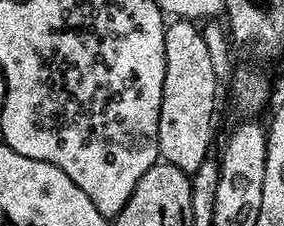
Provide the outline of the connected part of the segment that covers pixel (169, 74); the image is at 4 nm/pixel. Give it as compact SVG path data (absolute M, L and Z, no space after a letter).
M174 18L166 25L166 33L164 34L164 90L160 98L160 122L158 123L158 154L165 163L176 166L180 170L184 170L188 174L193 174L196 170L200 170L200 166L211 155L210 143L214 140L214 103L218 100L218 84L220 77L212 70L211 55L208 54L207 43L202 37L202 28L195 21Z

